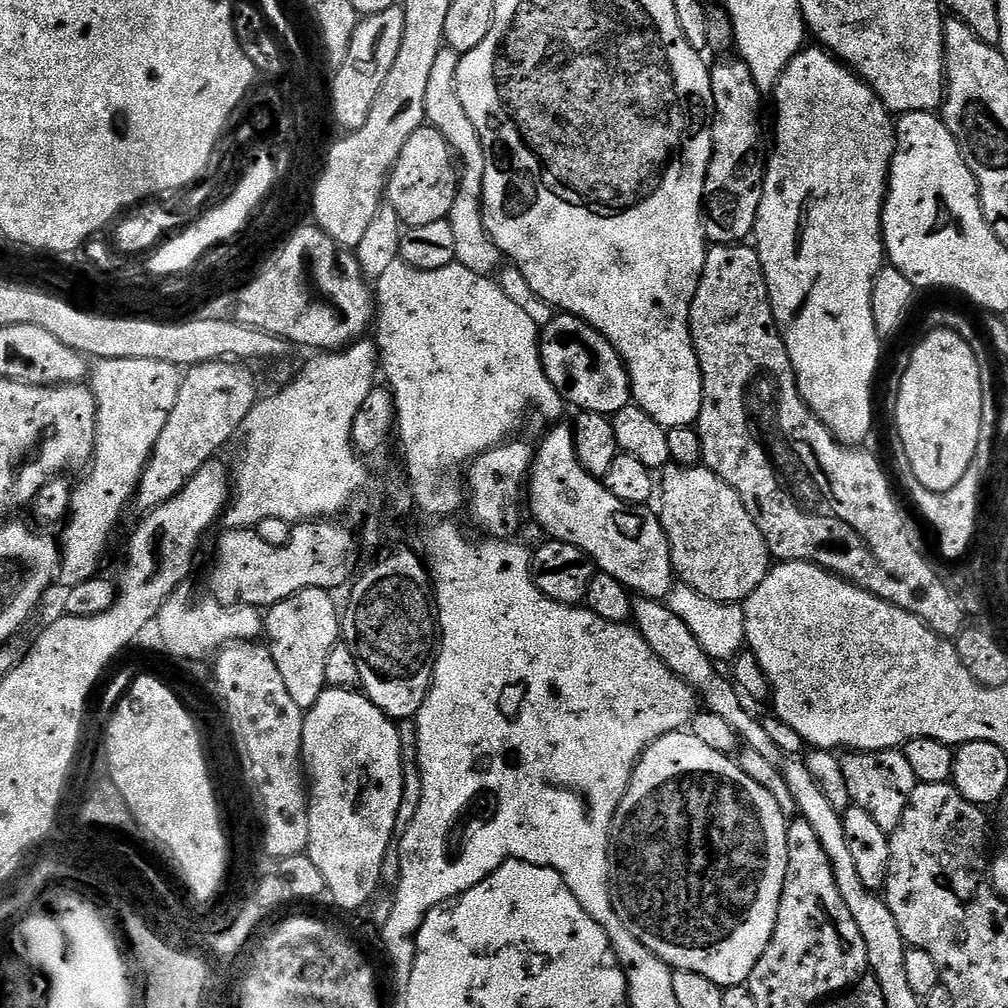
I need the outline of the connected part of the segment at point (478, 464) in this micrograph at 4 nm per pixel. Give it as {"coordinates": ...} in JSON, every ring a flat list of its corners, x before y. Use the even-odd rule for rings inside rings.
{"coordinates":[[513,438,497,448,473,460,466,469,466,488,470,493,470,508,472,504,472,516,476,519,476,524,481,528,481,533,492,538,512,538,520,528,520,519,526,516,526,485,529,483,529,472,532,468,534,455,533,445,530,446,521,438]]}

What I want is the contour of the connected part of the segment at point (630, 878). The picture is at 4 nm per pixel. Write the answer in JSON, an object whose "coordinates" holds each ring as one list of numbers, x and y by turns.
{"coordinates":[[691,731,671,732,653,742,641,756,632,772,632,781,622,798,612,823,610,855,608,857,608,874,612,885,612,901,616,916,646,946,653,956,678,972,702,974,702,978,710,978,721,990,733,988,739,984,747,985,750,974,762,958,766,946,772,941,774,926,778,918,778,906,782,898,782,890,786,882,786,866,788,865,788,825,789,817,779,808,779,802,769,790,764,789,740,768,739,763,731,755,710,750,706,742,701,742]]}

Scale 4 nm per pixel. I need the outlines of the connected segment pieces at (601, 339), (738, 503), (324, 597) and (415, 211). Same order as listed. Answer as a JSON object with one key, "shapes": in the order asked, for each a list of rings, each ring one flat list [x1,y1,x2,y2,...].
{"shapes":[[[567,314,553,316,556,317,548,325,540,328,540,357,546,378,554,382,565,401,580,412,597,412,609,418,633,403,632,383,624,359,608,339,582,318]],[[669,463,663,469,662,476,664,481,661,479,658,484,658,515,668,536,675,575,683,583,698,590,698,594,714,602,740,604,747,600,748,595,762,582,762,578,766,578,770,567,770,553,762,530,758,530,754,518,750,518,750,510,746,510,738,490,734,490,734,486,730,486,706,466]],[[307,588,267,609,268,621,262,628,268,631,266,643,290,698,305,710,324,693,326,687,326,658,330,650,342,640,342,612,336,609,336,600,327,588]],[[425,126,410,134,386,181,387,203,398,214,401,225,413,228,448,219,458,191,458,172,452,169,452,160,454,164,454,153,437,128]]]}

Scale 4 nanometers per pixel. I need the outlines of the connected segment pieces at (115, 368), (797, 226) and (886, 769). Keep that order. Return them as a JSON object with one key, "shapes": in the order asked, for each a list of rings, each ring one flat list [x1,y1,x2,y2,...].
{"shapes":[[[114,358,113,360,96,360,90,368,90,387,96,399,96,446,92,450,88,477,81,484,75,485,72,494,72,510,67,517,64,528,64,541,58,544,60,562,58,565,59,583,71,590,101,575,100,563,108,552,108,543,124,516,124,511,136,498,136,490,148,459,152,457,154,446,166,427,166,418,178,402,178,390,182,372,170,362,158,362,154,358]],[[805,47,786,66,782,78,776,84,776,149,772,157,767,157,764,174,762,202,758,206,754,247,762,262,764,277,768,283,768,297,772,303,772,313,776,319,776,327,780,329,780,337,784,339,786,350,790,354,790,362,794,366,794,374,798,388,805,401,812,408,819,420,831,429,837,440,849,446,860,446,872,432,872,383,876,380,876,371,880,368,880,343,882,337,874,322,872,309,872,291,876,275,886,264,884,249,884,231,882,230,882,214,884,198,888,190,888,171,892,165,892,155,896,149,896,126,893,117,874,90,866,81,860,79,843,60,836,59,831,52,823,47]],[[892,749,878,752,847,751,840,758,842,772,848,784,851,801,866,810,874,822,886,833,901,824,902,814,909,804,910,794,916,789,917,779,903,751]]]}

